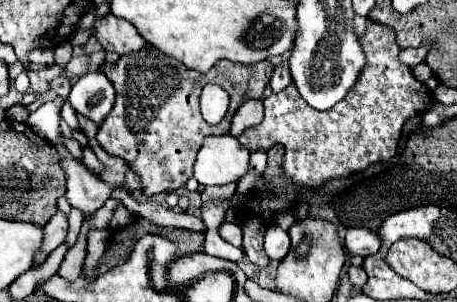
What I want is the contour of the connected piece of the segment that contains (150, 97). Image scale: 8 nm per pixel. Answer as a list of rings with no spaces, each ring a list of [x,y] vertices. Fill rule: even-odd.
[[[147,46],[141,52],[121,56],[115,64],[103,62],[101,70],[113,82],[117,102],[99,124],[95,138],[105,152],[123,158],[147,184],[151,184],[143,186],[145,194],[161,194],[181,188],[193,176],[193,162],[207,134],[227,134],[237,108],[245,100],[261,98],[271,78],[273,64],[269,60],[261,60],[247,66],[221,60],[207,74],[201,74],[185,68],[179,60],[157,52],[157,48]],[[205,84],[217,84],[231,96],[229,110],[217,126],[207,124],[199,112],[199,96]]]

